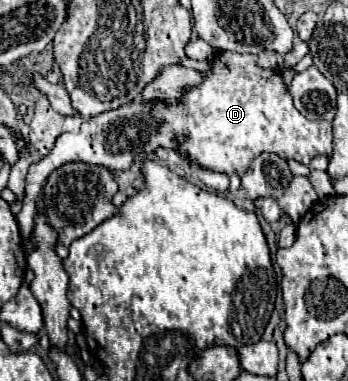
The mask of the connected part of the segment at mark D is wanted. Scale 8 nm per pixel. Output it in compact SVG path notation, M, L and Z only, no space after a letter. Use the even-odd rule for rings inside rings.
M222 52L218 54L212 64L210 64L210 72L202 74L204 82L198 88L190 88L184 92L184 96L180 98L178 104L168 104L164 106L164 102L132 102L126 106L120 106L116 110L110 112L102 112L90 120L86 120L80 128L80 132L64 132L52 152L42 158L37 163L33 163L26 176L26 204L22 206L22 212L16 216L18 220L18 228L20 234L24 238L24 242L30 238L30 232L34 228L34 208L36 208L36 198L40 192L40 184L48 178L48 174L52 170L56 170L58 166L70 164L70 162L86 162L86 164L98 164L98 166L108 166L110 170L126 170L130 168L132 160L136 154L144 154L144 152L152 152L158 146L164 148L176 148L174 136L184 136L184 154L194 160L196 164L208 168L208 170L216 170L216 172L226 172L228 176L236 170L238 174L244 174L246 168L250 166L252 158L262 154L262 152L272 152L278 154L282 158L292 158L298 160L302 164L310 164L312 158L316 156L332 156L332 126L330 122L322 120L322 122L312 122L306 120L292 104L292 98L282 82L282 76L274 70L264 70L256 66L256 56L252 54L234 54L234 52Z

